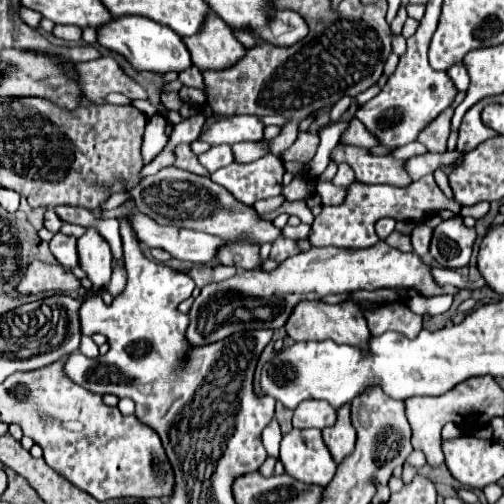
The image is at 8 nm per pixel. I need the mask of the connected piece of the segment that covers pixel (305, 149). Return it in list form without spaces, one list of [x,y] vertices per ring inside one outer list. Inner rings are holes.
[[[298,133],[296,143],[294,143],[286,153],[282,153],[282,159],[284,159],[284,161],[308,163],[308,161],[312,161],[312,157],[316,155],[318,143],[320,143],[318,135],[314,135],[314,133]]]

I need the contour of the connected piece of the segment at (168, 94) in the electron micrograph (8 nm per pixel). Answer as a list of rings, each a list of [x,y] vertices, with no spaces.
[[[164,87],[160,89],[160,103],[166,109],[174,109],[174,111],[178,111],[182,107],[182,99],[180,99],[178,91],[164,91]]]

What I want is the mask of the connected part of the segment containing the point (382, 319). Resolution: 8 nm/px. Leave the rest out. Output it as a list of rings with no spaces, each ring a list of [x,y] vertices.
[[[402,301],[376,305],[372,311],[364,309],[364,315],[368,319],[368,329],[372,335],[398,331],[406,337],[416,337],[422,329],[422,317],[412,313]]]

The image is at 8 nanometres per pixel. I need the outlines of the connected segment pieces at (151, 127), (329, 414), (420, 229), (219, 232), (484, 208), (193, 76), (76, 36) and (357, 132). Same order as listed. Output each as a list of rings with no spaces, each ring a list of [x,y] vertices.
[[[150,117],[146,125],[146,133],[143,134],[142,157],[143,164],[147,165],[166,147],[168,135],[166,135],[166,119],[164,117]]]
[[[302,401],[292,419],[296,429],[324,429],[336,423],[336,409],[328,401]]]
[[[416,225],[414,227],[414,231],[412,231],[412,247],[420,257],[424,253],[428,253],[430,239],[432,239],[432,229],[428,225]]]
[[[162,169],[156,175],[144,177],[132,191],[130,191],[136,209],[150,219],[162,223],[162,225],[178,225],[202,233],[216,235],[224,241],[238,241],[242,237],[250,237],[256,243],[272,243],[276,241],[282,233],[276,229],[270,221],[262,221],[254,207],[240,205],[232,193],[216,185],[208,177],[198,177],[194,173],[182,171],[182,169]]]
[[[478,203],[472,207],[462,207],[462,217],[474,217],[474,219],[482,219],[486,213],[490,211],[490,203]]]
[[[198,67],[184,69],[184,71],[179,73],[178,80],[182,81],[184,85],[188,85],[188,87],[198,87],[198,89],[204,89],[204,87],[202,87],[202,73],[198,71]]]
[[[54,25],[52,35],[60,37],[60,39],[68,39],[68,41],[80,41],[82,39],[80,27],[74,27],[74,25]]]
[[[352,119],[350,121],[350,127],[342,135],[342,141],[350,141],[350,143],[354,143],[358,147],[366,147],[366,149],[372,149],[372,147],[380,145],[380,141],[358,119]]]

